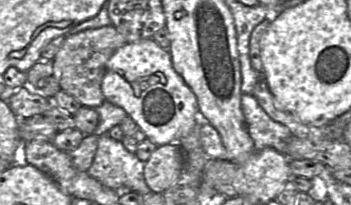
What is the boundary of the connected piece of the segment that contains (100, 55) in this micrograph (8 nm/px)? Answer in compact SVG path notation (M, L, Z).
M111 24L65 35L64 42L52 59L53 71L63 91L73 96L82 106L96 108L105 99L101 83L106 65L113 53L127 43L125 37Z

